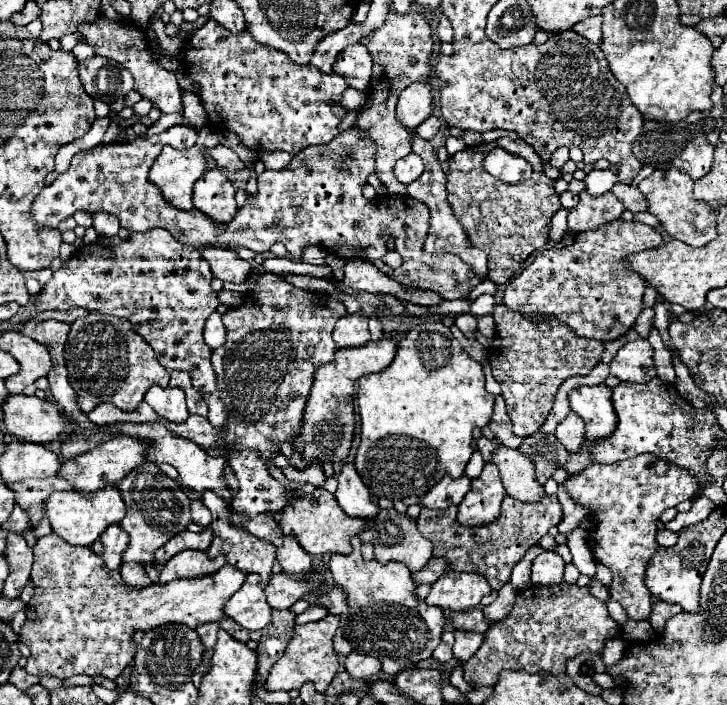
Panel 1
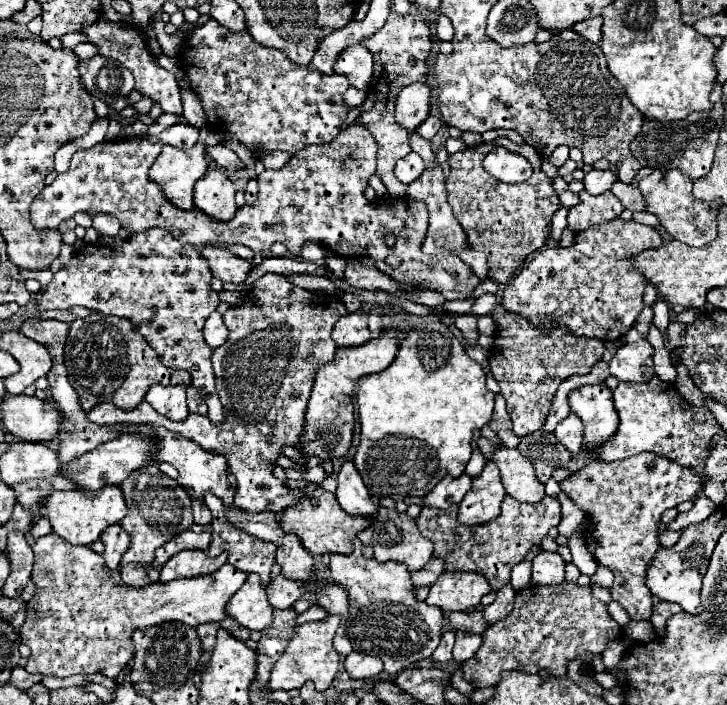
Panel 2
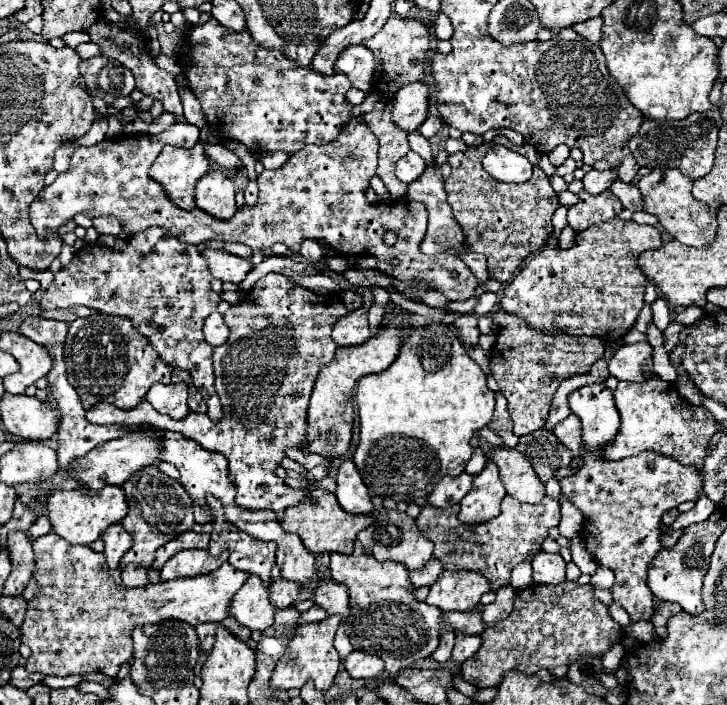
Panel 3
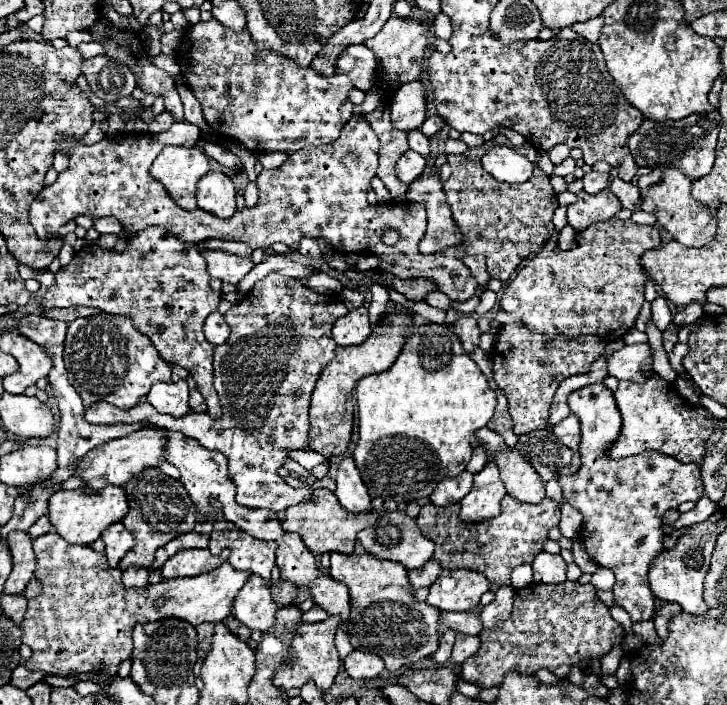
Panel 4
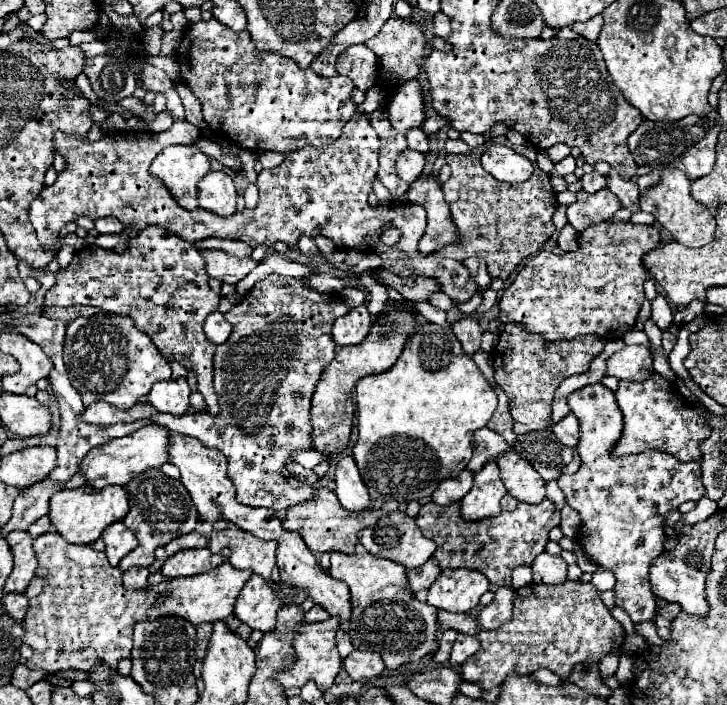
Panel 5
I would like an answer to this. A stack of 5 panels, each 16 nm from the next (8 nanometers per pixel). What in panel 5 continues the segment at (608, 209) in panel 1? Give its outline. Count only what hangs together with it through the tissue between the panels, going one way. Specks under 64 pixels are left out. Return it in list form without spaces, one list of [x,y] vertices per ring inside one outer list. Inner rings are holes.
[[[604,188],[604,192],[596,192],[596,194],[588,194],[584,190],[580,190],[578,200],[574,204],[568,206],[568,222],[576,228],[576,232],[584,232],[588,226],[610,220],[620,208],[620,200],[616,200],[616,196],[612,196],[612,192],[608,188]]]

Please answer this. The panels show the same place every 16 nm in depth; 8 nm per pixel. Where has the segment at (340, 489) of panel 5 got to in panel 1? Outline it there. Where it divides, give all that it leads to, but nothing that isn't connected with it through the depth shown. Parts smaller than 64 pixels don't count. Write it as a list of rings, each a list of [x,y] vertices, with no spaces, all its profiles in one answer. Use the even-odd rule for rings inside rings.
[[[346,464],[344,470],[338,476],[338,490],[336,490],[336,500],[340,504],[340,508],[352,516],[352,518],[362,518],[366,520],[364,528],[372,528],[374,518],[378,516],[380,508],[372,502],[368,488],[364,486],[364,482],[360,480],[356,468],[352,464]]]

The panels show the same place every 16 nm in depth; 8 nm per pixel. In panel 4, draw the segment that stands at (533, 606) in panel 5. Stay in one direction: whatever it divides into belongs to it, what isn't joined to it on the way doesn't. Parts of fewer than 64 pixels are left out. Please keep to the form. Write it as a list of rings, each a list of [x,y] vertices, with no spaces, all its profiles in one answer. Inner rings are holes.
[[[568,580],[556,586],[532,584],[532,586],[516,590],[512,616],[504,620],[504,624],[498,624],[496,628],[484,630],[480,634],[482,646],[476,652],[476,656],[470,656],[462,664],[462,678],[478,688],[498,686],[508,672],[536,674],[538,668],[546,668],[558,678],[566,678],[572,664],[584,658],[602,658],[612,646],[622,644],[622,638],[624,638],[624,628],[610,616],[608,606],[604,606],[596,598],[596,588],[592,584],[578,584]]]

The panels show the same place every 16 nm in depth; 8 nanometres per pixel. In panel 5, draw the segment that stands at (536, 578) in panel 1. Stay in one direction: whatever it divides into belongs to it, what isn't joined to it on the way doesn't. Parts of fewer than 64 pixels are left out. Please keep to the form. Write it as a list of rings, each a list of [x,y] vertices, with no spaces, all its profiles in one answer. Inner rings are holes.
[[[542,552],[532,562],[534,582],[536,584],[562,584],[566,580],[566,568],[568,564],[562,560],[562,556],[552,556],[548,552]]]

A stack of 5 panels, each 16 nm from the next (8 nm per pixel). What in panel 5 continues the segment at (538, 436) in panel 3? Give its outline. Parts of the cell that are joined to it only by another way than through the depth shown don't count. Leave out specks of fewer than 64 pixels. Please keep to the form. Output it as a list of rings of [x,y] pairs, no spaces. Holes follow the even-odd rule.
[[[548,428],[518,436],[512,450],[520,452],[520,456],[524,456],[524,460],[536,468],[544,482],[556,480],[560,476],[560,470],[570,464],[574,456],[574,450],[564,448],[564,444],[560,444],[554,432]]]

